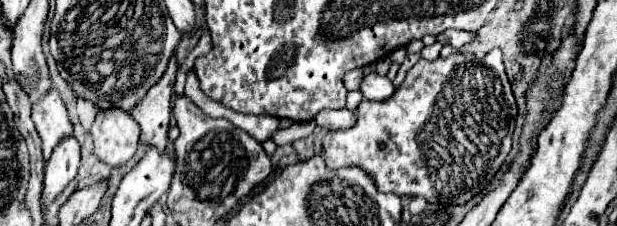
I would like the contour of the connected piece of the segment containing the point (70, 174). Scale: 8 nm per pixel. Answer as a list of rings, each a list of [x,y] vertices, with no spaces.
[[[67,136],[53,148],[53,158],[45,166],[43,182],[43,208],[77,176],[79,170],[79,144],[75,136]]]

